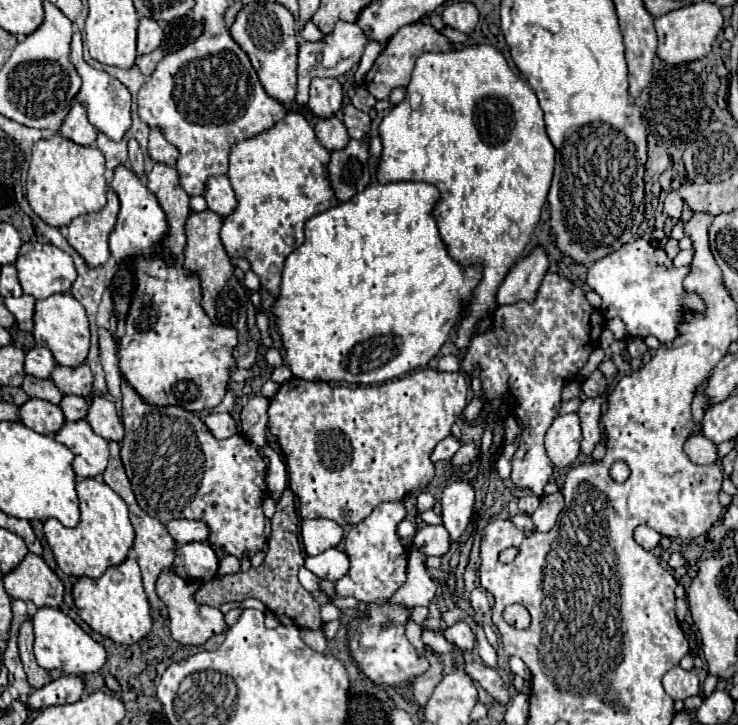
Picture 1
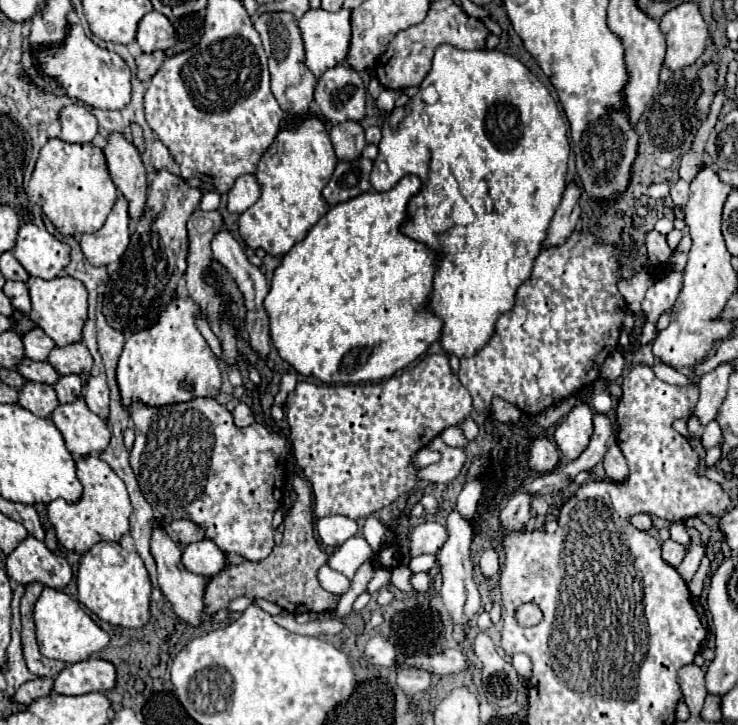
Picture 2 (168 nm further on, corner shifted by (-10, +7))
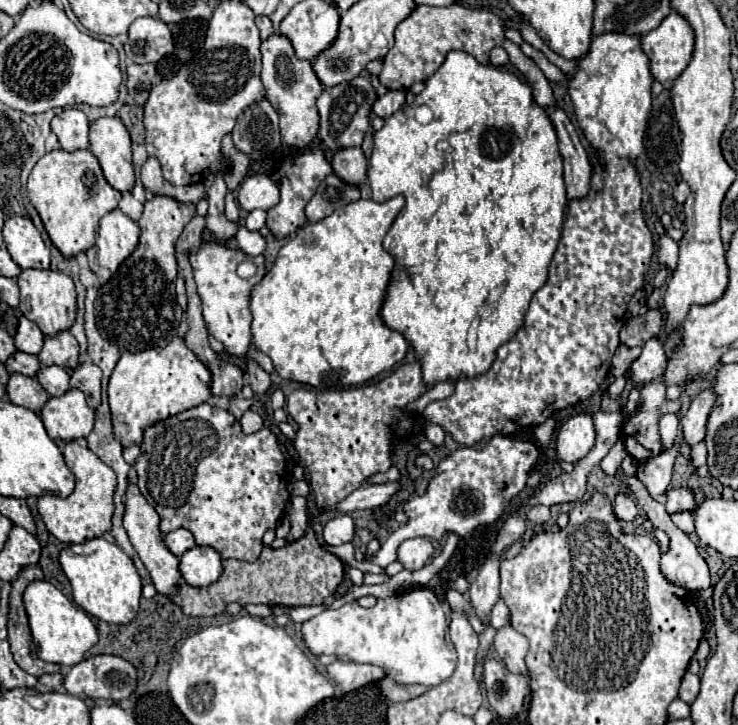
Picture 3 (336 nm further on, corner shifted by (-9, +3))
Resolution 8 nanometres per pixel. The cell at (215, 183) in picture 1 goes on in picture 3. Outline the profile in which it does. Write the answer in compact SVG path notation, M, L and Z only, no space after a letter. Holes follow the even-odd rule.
M263 173L257 175L247 175L243 183L239 185L239 195L237 195L239 207L243 211L253 211L253 209L271 209L279 201L279 189L277 185Z

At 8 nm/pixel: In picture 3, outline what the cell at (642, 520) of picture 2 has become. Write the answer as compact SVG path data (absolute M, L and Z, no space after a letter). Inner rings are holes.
M617 495L615 497L615 515L619 521L635 521L637 519L637 505L633 501L633 497L629 495Z

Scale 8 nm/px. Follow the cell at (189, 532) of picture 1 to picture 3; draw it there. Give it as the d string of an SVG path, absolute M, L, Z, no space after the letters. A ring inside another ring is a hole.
M175 529L171 533L165 535L165 545L169 547L169 551L177 557L181 557L185 551L193 549L195 547L195 539L193 539L193 533L187 531L187 529Z

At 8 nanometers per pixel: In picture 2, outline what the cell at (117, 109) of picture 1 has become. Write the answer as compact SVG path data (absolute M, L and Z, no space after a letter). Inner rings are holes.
M70 23L60 45L38 45L30 49L34 65L38 63L38 77L52 77L58 81L66 97L88 103L96 109L122 109L130 101L130 69L120 55L98 47L80 25Z

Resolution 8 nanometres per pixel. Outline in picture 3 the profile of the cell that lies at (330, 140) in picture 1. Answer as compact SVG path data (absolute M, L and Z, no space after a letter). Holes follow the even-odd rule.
M347 147L347 149L337 149L331 159L333 171L337 177L341 177L347 183L353 185L363 185L367 177L367 159L361 151L361 147Z

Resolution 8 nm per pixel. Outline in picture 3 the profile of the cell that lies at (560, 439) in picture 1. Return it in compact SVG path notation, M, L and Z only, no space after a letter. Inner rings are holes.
M587 413L581 415L573 415L571 419L567 419L559 433L557 433L557 455L567 461L567 463L575 463L581 457L585 457L591 447L593 447L593 419Z

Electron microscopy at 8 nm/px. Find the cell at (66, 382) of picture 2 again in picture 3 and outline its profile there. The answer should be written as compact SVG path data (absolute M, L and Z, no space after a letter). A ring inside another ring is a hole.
M41 367L37 373L37 381L43 385L43 389L51 395L51 397L61 397L63 393L67 393L67 389L71 389L69 385L69 373L63 367Z

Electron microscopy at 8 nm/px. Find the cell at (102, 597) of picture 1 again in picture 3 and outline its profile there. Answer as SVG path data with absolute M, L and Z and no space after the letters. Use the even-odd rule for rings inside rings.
M101 537L91 539L65 547L59 555L59 563L73 587L75 603L89 615L113 625L127 625L131 619L135 619L143 583L133 561L127 557L127 553L123 553L123 549L119 549L119 545L109 543Z

